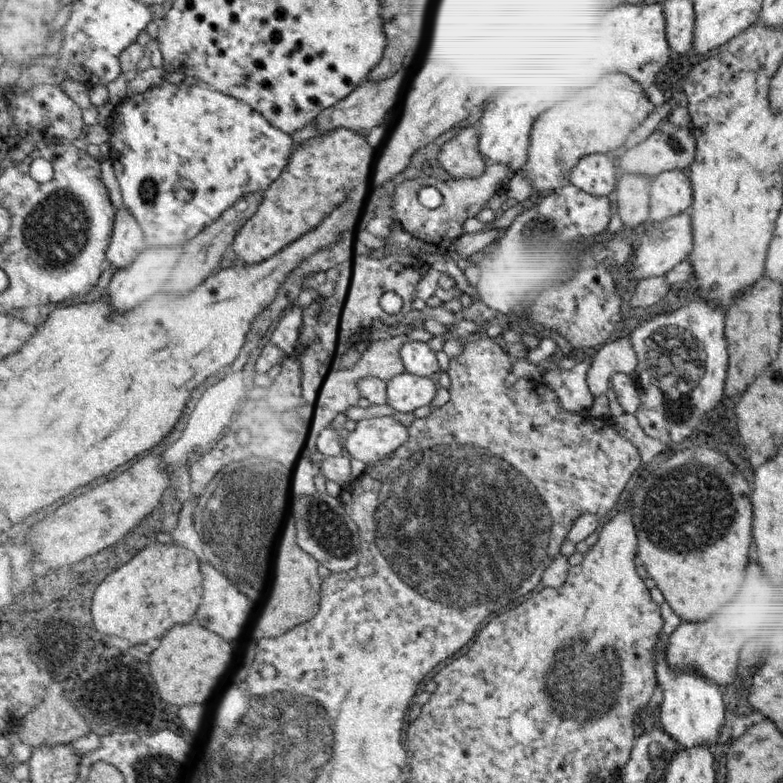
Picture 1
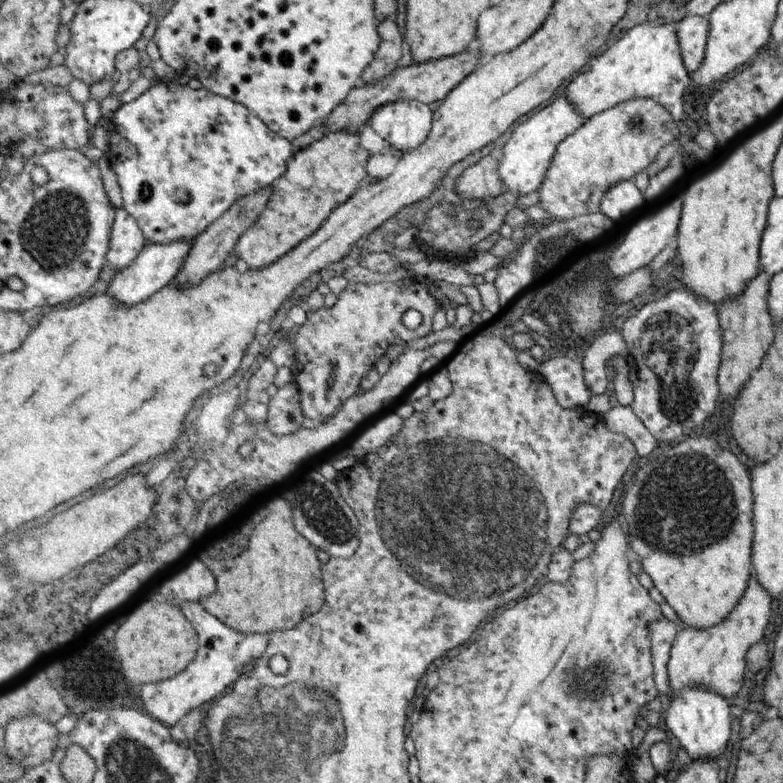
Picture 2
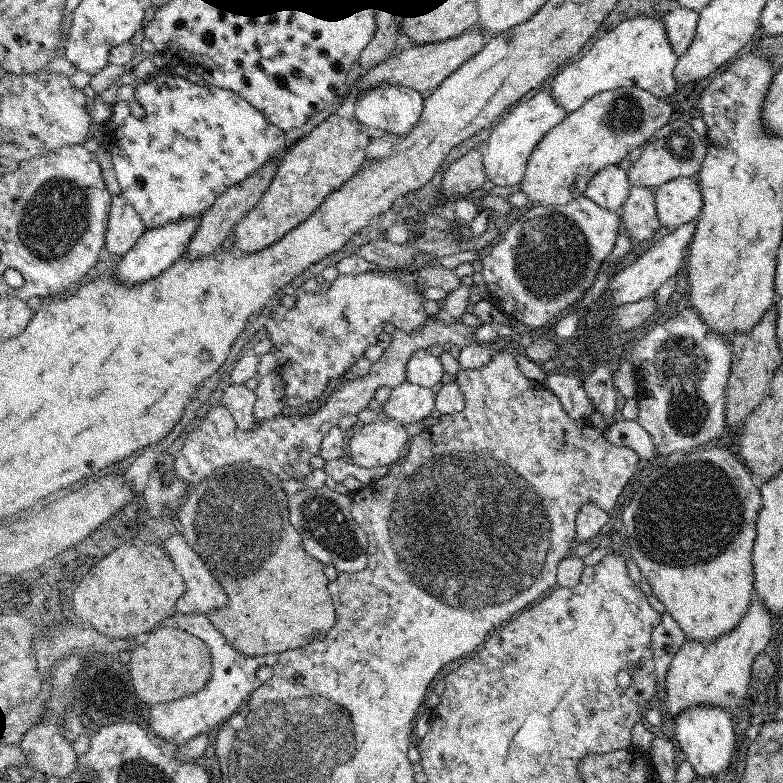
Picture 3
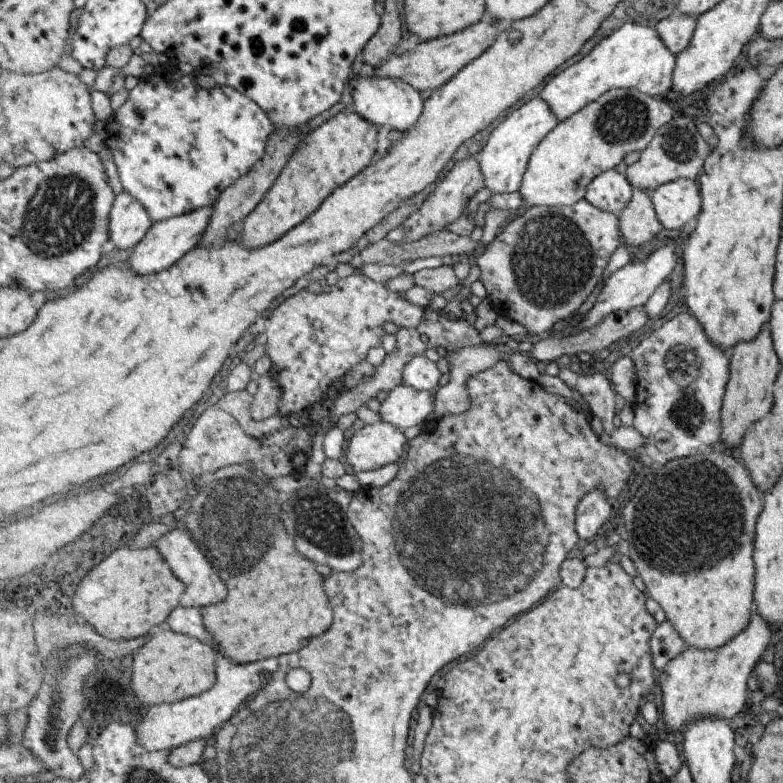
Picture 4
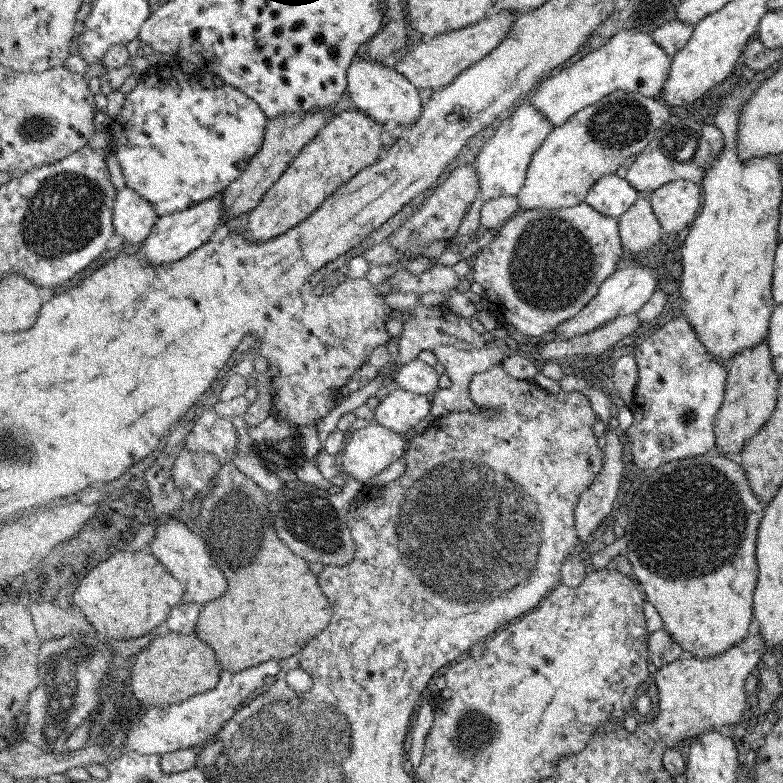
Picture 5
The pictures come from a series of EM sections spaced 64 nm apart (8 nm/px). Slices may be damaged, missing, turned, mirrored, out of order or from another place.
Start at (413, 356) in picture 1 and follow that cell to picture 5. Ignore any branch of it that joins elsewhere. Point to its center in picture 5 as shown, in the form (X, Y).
(418, 377)

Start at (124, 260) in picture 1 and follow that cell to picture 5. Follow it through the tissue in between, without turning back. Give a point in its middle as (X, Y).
(136, 217)

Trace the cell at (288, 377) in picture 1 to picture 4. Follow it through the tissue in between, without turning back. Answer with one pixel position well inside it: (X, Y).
(266, 404)

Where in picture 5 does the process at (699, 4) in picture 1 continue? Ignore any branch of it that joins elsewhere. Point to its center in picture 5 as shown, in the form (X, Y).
(718, 39)

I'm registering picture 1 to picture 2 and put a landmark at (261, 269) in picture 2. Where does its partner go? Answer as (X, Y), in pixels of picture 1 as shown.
(261, 260)

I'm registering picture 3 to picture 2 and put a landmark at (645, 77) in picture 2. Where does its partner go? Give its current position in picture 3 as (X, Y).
(635, 64)

